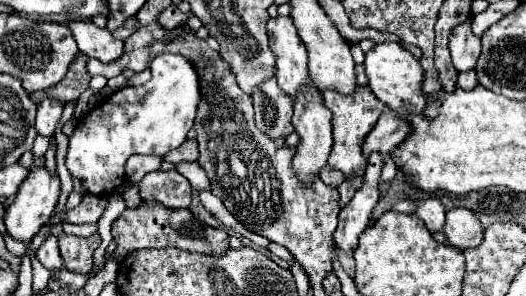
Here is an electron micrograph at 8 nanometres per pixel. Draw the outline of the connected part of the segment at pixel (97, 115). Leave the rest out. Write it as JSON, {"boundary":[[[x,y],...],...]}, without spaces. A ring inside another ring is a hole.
{"boundary":[[[160,54],[150,64],[152,78],[142,86],[126,86],[110,96],[110,100],[100,102],[94,110],[90,110],[70,134],[70,146],[66,154],[66,168],[70,170],[72,178],[80,180],[82,188],[88,194],[106,196],[124,184],[124,162],[132,154],[156,154],[164,156],[170,150],[178,148],[184,140],[188,130],[194,124],[194,116],[200,104],[200,80],[196,68],[186,60],[182,54]]]}

